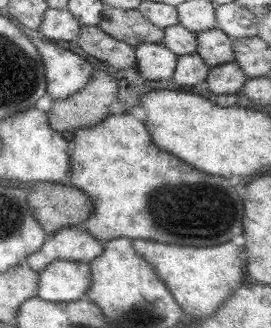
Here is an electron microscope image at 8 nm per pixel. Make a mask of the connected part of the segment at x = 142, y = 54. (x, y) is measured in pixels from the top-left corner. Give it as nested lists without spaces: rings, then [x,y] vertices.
[[[140,43],[134,48],[134,63],[143,79],[157,81],[172,77],[177,56],[162,44]]]

